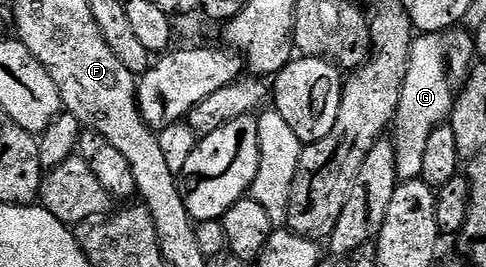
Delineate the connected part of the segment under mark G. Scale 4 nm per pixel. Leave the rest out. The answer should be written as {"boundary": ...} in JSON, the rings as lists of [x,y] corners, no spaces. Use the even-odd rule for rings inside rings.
{"boundary":[[[418,33],[410,46],[410,63],[407,64],[403,96],[399,96],[397,117],[391,130],[397,177],[403,182],[409,182],[412,178],[421,178],[427,139],[431,136],[431,132],[435,132],[435,128],[443,125],[453,110],[455,86],[449,77],[449,61],[445,55],[446,45],[446,39],[441,34]]]}

